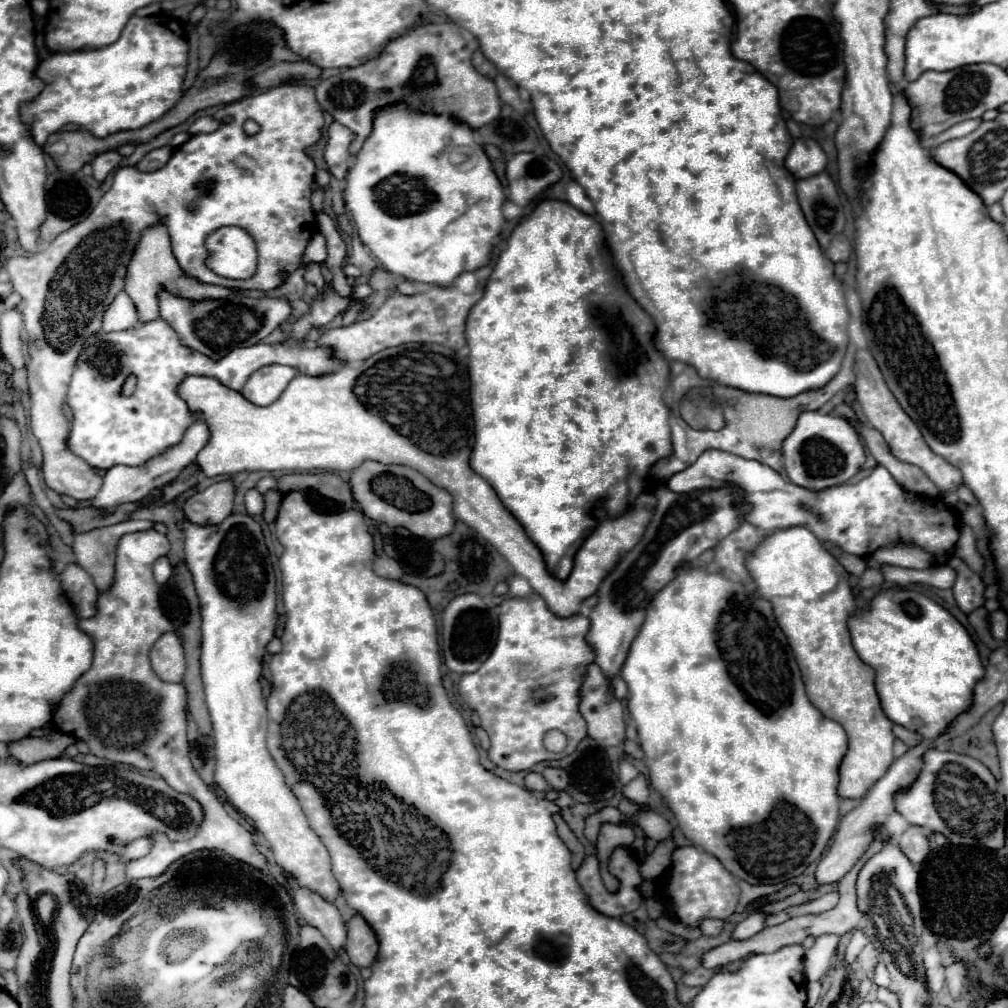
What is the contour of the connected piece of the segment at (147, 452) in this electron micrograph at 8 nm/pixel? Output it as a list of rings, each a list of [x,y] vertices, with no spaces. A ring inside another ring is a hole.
[[[163,320],[137,324],[121,332],[97,332],[87,342],[77,358],[65,404],[71,410],[71,432],[67,438],[69,450],[95,468],[113,466],[143,466],[155,456],[161,456],[167,448],[181,442],[185,430],[201,418],[187,402],[177,394],[179,384],[187,376],[211,376],[231,390],[241,390],[247,382],[247,374],[267,366],[271,362],[283,362],[287,366],[299,366],[305,374],[329,374],[337,370],[341,362],[331,362],[331,354],[315,346],[283,346],[283,344],[255,344],[245,348],[233,348],[219,360],[211,360],[189,346],[183,346],[177,332]],[[129,376],[137,378],[135,392],[123,396],[121,388]]]

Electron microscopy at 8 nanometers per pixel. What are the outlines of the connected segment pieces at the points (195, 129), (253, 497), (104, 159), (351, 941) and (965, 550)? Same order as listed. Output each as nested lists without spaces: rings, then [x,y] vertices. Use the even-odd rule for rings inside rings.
[[[207,116],[195,120],[195,122],[191,124],[191,128],[189,128],[191,134],[203,134],[203,132],[211,132],[211,130],[217,130],[217,120],[207,118]]]
[[[255,488],[249,490],[249,492],[245,494],[245,506],[247,506],[247,514],[261,516],[261,514],[263,514],[263,508],[265,508],[265,504],[263,504],[263,494],[257,492]]]
[[[115,150],[99,154],[99,156],[91,162],[91,166],[93,166],[93,176],[95,176],[97,180],[105,180],[107,174],[109,174],[113,168],[119,166],[119,162],[121,162],[121,154],[115,152]]]
[[[357,914],[347,922],[345,950],[355,966],[371,966],[377,956],[377,938],[367,922]]]
[[[961,524],[959,530],[961,530],[961,534],[959,534],[959,540],[957,540],[957,546],[955,546],[955,556],[961,558],[971,570],[981,574],[983,566],[985,566],[985,560],[983,560],[983,556],[975,548],[975,534],[965,524]]]

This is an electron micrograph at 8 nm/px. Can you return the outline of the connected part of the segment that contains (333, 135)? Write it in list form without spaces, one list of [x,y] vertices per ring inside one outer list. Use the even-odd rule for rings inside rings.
[[[333,122],[329,126],[329,140],[327,140],[327,148],[325,148],[325,160],[329,166],[329,172],[337,178],[343,180],[349,172],[351,166],[351,158],[349,158],[349,144],[355,140],[355,134],[339,124]]]

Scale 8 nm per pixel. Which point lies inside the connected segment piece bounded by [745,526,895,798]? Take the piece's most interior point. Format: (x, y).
(807, 587)

